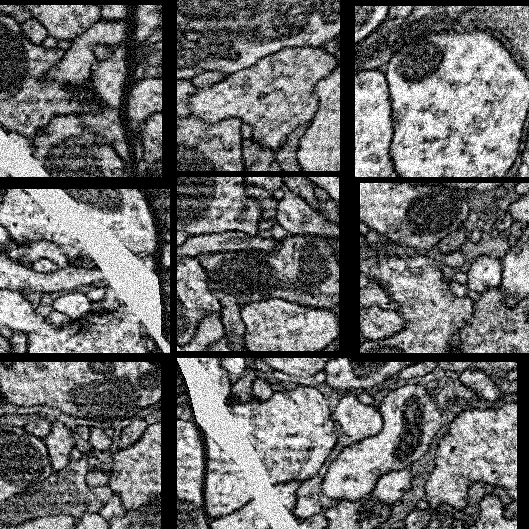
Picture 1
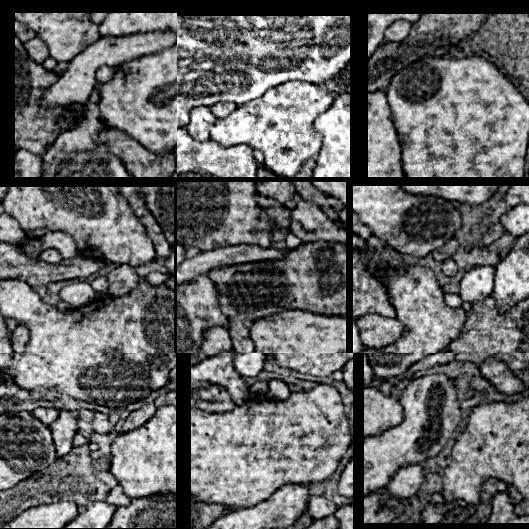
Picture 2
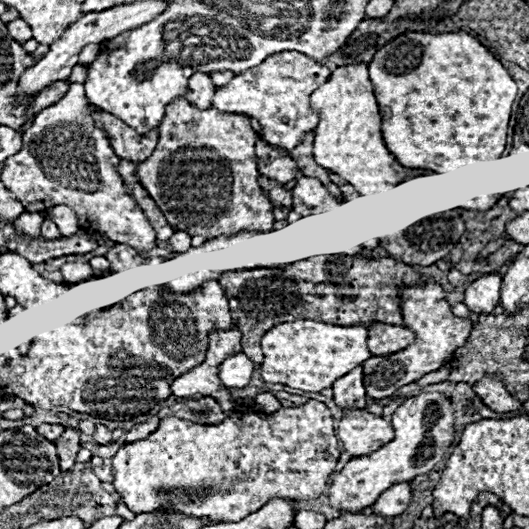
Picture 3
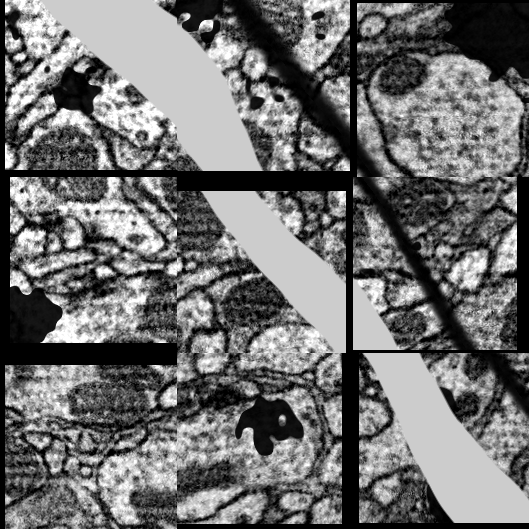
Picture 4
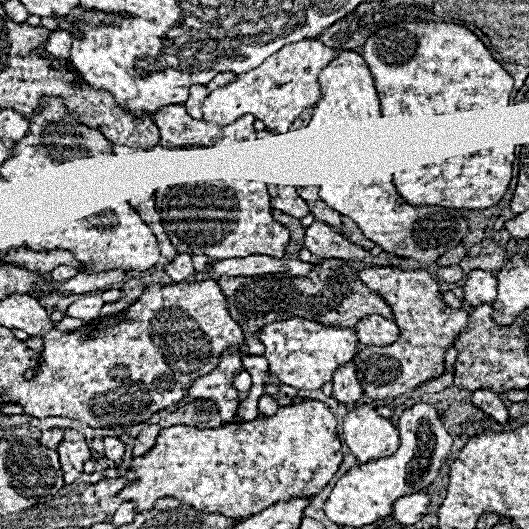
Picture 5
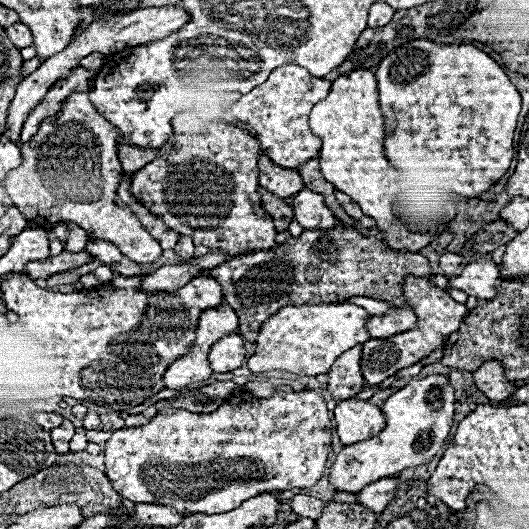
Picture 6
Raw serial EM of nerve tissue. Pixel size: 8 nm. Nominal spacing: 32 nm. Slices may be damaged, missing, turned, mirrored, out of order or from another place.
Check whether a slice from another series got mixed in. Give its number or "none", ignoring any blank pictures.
none

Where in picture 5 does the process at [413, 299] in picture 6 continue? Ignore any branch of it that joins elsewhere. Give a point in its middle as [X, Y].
[427, 326]

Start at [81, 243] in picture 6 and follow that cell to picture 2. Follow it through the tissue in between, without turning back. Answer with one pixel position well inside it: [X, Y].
[66, 245]

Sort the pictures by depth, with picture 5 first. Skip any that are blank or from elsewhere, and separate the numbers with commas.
5, 1, 2, 3, 4, 6

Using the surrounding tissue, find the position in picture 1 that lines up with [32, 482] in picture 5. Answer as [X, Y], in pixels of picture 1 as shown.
[20, 469]

